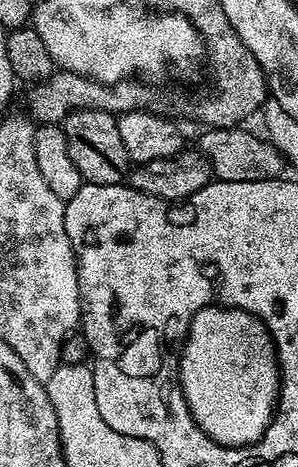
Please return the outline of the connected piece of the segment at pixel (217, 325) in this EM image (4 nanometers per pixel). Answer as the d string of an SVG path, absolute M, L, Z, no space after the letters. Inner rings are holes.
M206 306L201 308L191 317L191 323L187 329L187 337L181 346L181 353L179 354L179 382L183 385L183 395L189 404L189 412L193 416L193 420L214 442L226 447L252 446L263 435L268 424L271 423L271 419L277 409L281 385L281 371L275 352L275 341L271 338L267 325L260 318L255 317L254 314L244 310L233 310L225 306Z

